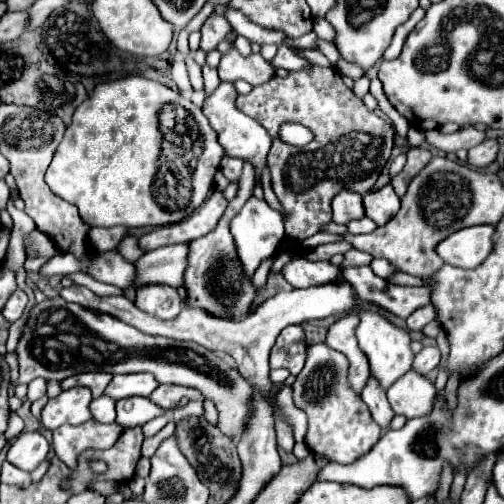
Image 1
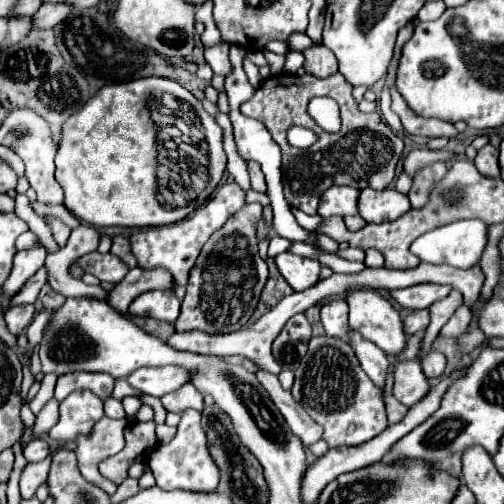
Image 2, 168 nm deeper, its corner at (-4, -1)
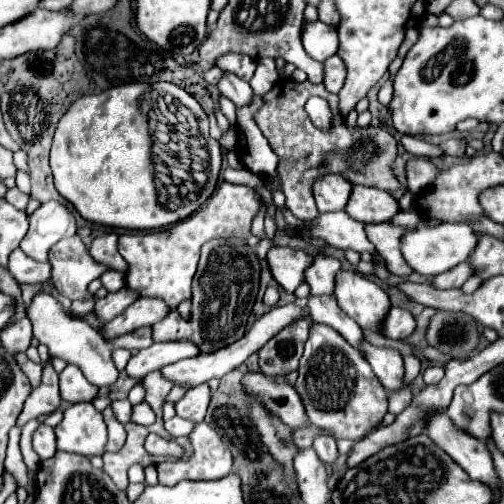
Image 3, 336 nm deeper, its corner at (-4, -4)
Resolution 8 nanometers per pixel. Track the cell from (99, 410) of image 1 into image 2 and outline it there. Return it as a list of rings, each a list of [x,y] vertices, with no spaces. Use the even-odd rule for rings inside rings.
[[[109,397],[109,399],[105,401],[105,415],[111,417],[111,419],[123,419],[123,417],[125,417],[125,411],[123,411],[121,401]]]

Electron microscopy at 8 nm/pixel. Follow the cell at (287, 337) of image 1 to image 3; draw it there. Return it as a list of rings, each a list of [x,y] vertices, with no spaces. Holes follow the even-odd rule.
[[[299,318],[285,326],[279,334],[275,334],[261,350],[259,350],[259,366],[263,374],[283,376],[299,366],[299,358],[303,356],[303,346],[309,334],[309,320]]]

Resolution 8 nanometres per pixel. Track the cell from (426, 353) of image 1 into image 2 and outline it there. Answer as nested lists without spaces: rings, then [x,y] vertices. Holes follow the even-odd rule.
[[[429,351],[423,357],[421,367],[427,377],[439,377],[439,375],[443,375],[443,369],[445,369],[445,355],[439,351]]]

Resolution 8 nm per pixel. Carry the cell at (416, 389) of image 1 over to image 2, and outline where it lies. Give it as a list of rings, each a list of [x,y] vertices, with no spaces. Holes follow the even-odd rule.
[[[395,361],[393,379],[393,397],[397,397],[407,407],[421,401],[431,389],[419,361]]]

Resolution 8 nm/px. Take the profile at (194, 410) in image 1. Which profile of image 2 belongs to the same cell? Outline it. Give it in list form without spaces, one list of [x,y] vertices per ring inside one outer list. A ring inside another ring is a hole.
[[[185,411],[181,415],[181,423],[177,427],[177,435],[171,443],[159,445],[153,455],[149,455],[149,467],[157,479],[157,487],[161,489],[187,489],[187,491],[215,491],[219,483],[217,463],[209,455],[209,443],[205,431],[201,427],[201,413],[199,411]]]

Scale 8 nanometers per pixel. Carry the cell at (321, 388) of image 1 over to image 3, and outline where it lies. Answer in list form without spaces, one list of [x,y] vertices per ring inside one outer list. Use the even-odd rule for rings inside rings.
[[[311,326],[297,372],[295,390],[301,396],[309,422],[331,432],[335,440],[361,440],[375,430],[387,414],[387,392],[381,382],[377,382],[373,370],[369,370],[369,362],[361,358],[361,354],[357,354],[341,334],[329,330],[329,326]]]

